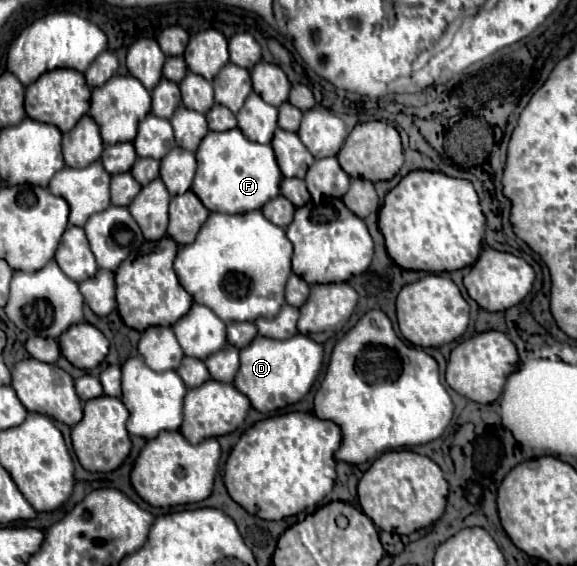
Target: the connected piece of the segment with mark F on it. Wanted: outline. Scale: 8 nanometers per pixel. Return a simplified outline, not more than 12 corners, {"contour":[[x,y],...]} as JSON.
{"contour":[[209,132],[191,190],[211,212],[259,210],[283,176],[269,144]]}

